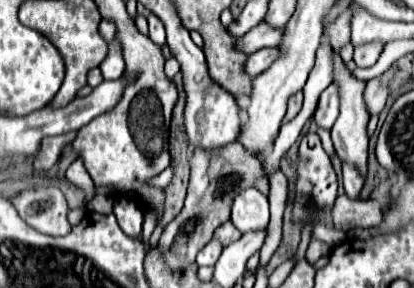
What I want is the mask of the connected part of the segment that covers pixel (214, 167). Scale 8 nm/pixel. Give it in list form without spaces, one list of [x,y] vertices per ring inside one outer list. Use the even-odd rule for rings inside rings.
[[[233,142],[221,150],[205,152],[197,150],[191,158],[191,180],[185,198],[183,210],[163,228],[159,238],[159,250],[163,252],[163,260],[167,260],[167,268],[171,272],[181,272],[195,262],[197,252],[211,240],[213,232],[229,220],[231,204],[243,188],[259,188],[263,194],[269,190],[269,182],[263,174],[261,162],[243,152],[239,142]],[[225,154],[225,156],[223,156]]]

